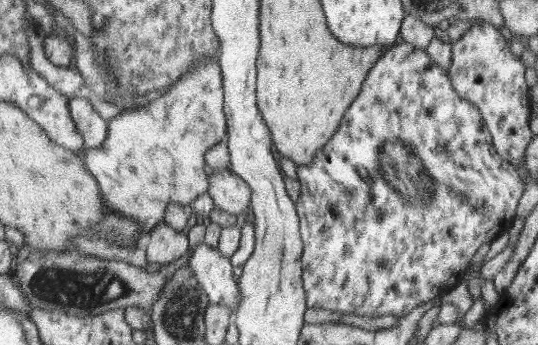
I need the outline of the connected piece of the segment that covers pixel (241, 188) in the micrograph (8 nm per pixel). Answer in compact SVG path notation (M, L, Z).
M230 168L216 170L208 181L208 192L215 207L242 218L252 201L249 183Z

